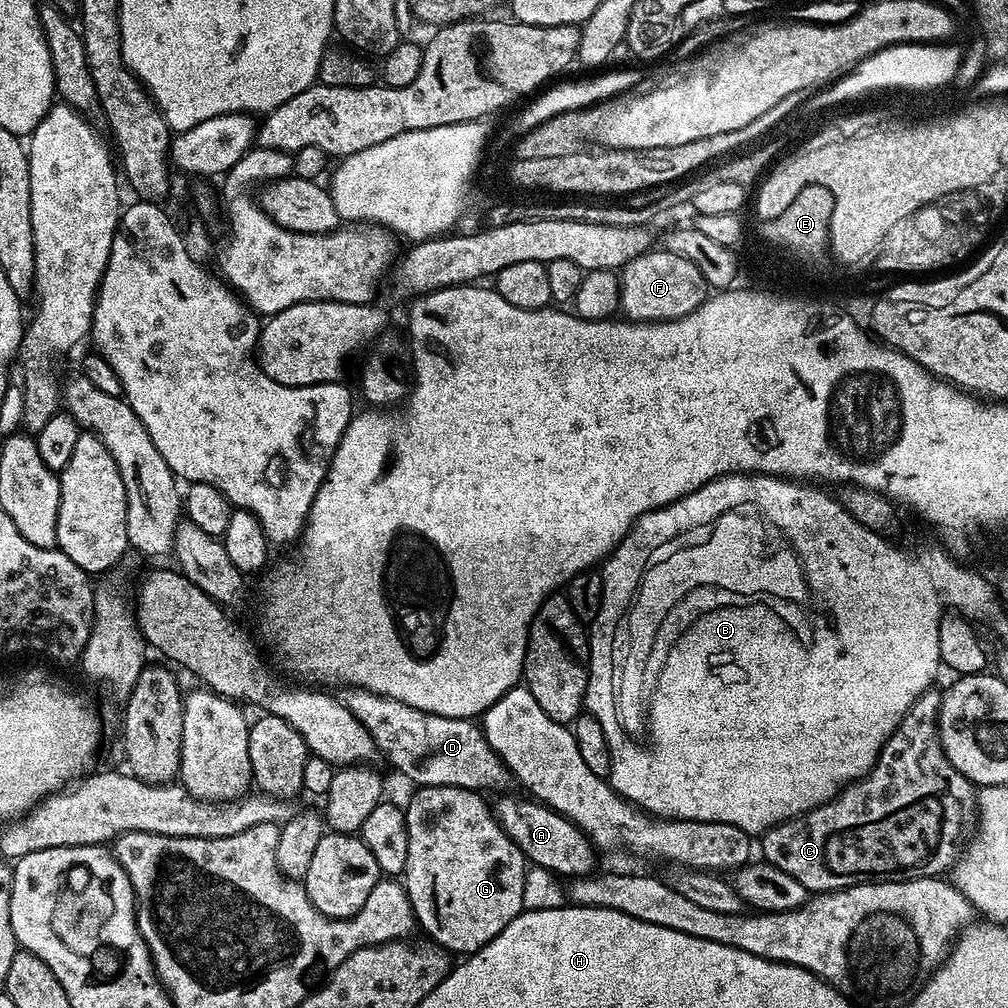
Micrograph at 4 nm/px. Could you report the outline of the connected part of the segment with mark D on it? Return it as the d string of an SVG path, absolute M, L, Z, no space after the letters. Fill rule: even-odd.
M348 688L345 693L342 702L370 732L377 753L385 756L406 779L413 780L413 785L471 788L481 794L500 794L513 787L512 771L498 758L490 742L486 742L479 723L414 710L414 706L406 706L406 702L379 696L365 688Z

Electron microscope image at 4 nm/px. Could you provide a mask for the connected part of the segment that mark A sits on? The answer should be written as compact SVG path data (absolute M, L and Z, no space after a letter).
M504 794L495 801L494 811L496 820L502 830L522 850L525 861L537 868L544 868L557 877L575 878L586 876L593 871L596 864L597 849L591 840L585 836L584 831L577 824L572 824L559 812L541 804L532 798L519 800L516 796Z

